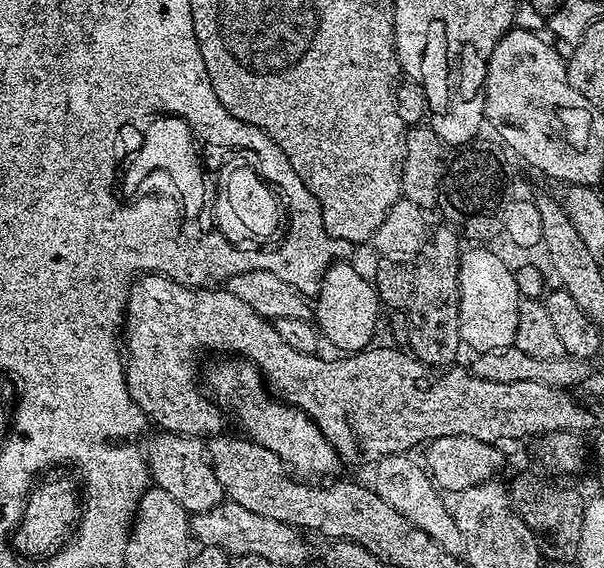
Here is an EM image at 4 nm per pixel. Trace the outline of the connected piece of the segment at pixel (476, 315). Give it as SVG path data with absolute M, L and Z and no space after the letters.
M482 247L468 248L458 264L458 322L461 342L483 353L514 344L519 303L522 300L515 272L496 253Z

